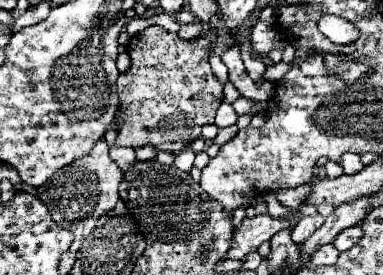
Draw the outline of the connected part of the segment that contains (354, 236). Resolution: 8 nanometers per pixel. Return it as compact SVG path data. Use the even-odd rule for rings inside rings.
M358 225L358 227L350 227L350 229L342 231L342 233L334 239L334 247L340 249L340 251L348 251L348 249L352 249L360 239L362 239L362 227L360 227L360 225Z

